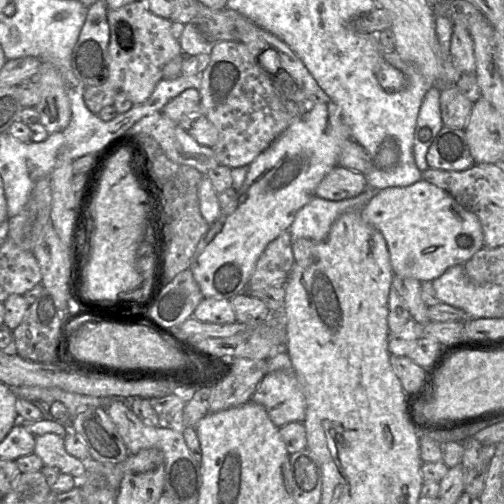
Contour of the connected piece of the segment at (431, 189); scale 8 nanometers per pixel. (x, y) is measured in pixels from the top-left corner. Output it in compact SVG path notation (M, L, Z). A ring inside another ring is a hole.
M420 179L406 187L390 187L378 191L360 210L362 219L384 237L394 275L414 278L420 282L433 281L448 268L464 265L484 247L483 231L477 216L461 206L445 190Z

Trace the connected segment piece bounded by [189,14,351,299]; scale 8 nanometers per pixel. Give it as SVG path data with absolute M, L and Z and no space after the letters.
M242 14L236 16L235 29L238 31L238 41L248 48L255 64L271 79L282 99L297 104L297 118L248 166L245 181L238 190L236 203L233 207L222 209L221 216L209 226L199 241L189 269L199 285L203 298L232 299L246 291L261 254L273 240L283 232L289 231L297 212L316 196L318 184L338 165L341 144L351 138L350 130L338 106L319 87L301 59L284 41Z

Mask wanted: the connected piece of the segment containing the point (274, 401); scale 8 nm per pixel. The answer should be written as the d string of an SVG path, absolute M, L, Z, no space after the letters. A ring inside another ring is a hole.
M293 372L267 373L257 386L251 401L263 406L278 428L290 422L304 422L306 400Z

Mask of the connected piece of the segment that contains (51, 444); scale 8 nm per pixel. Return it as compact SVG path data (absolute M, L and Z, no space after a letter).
M54 433L36 436L34 453L42 460L44 466L55 467L77 480L85 477L87 464L67 453L64 439Z

